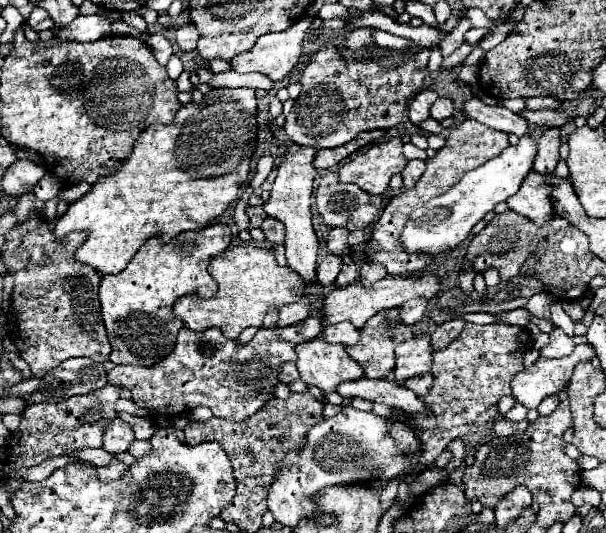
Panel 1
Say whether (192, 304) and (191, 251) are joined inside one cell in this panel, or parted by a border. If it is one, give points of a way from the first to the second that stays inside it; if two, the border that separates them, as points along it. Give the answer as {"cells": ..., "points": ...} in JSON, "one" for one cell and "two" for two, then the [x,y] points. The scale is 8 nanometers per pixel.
{"cells":"two","points":[[173,308],[174,303],[176,303],[176,301],[180,297],[183,297],[184,295],[198,294],[200,297],[203,298],[212,297]]}

